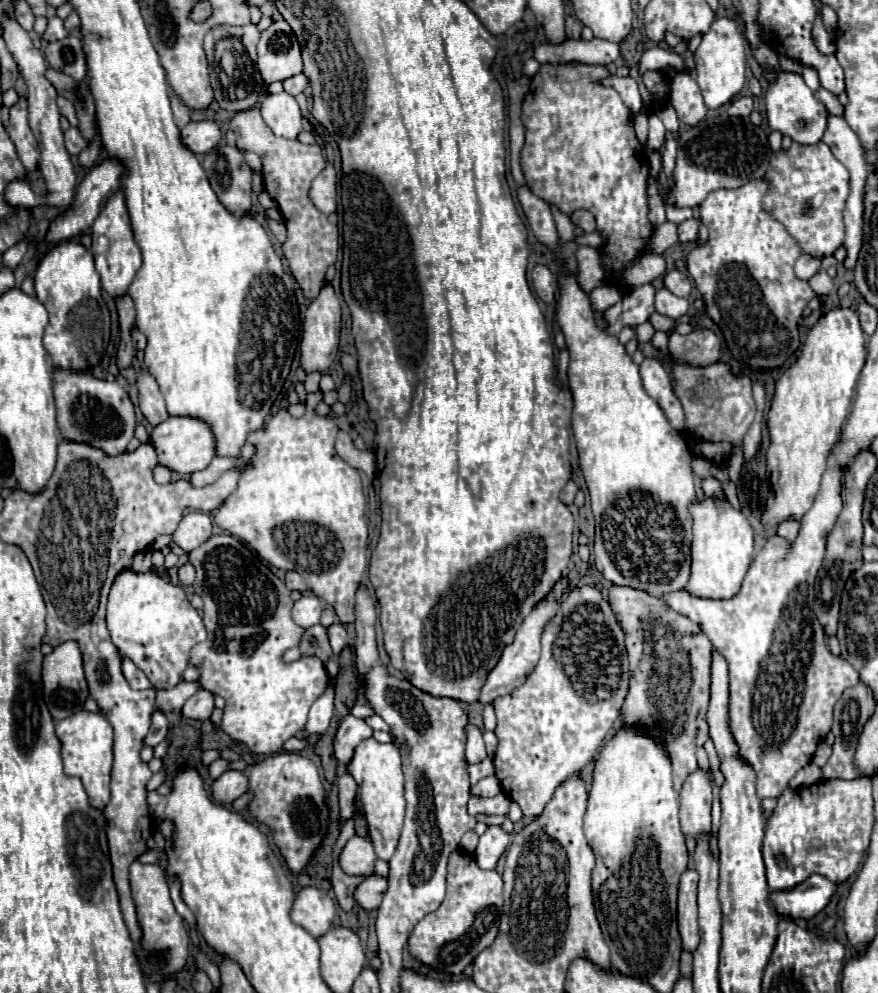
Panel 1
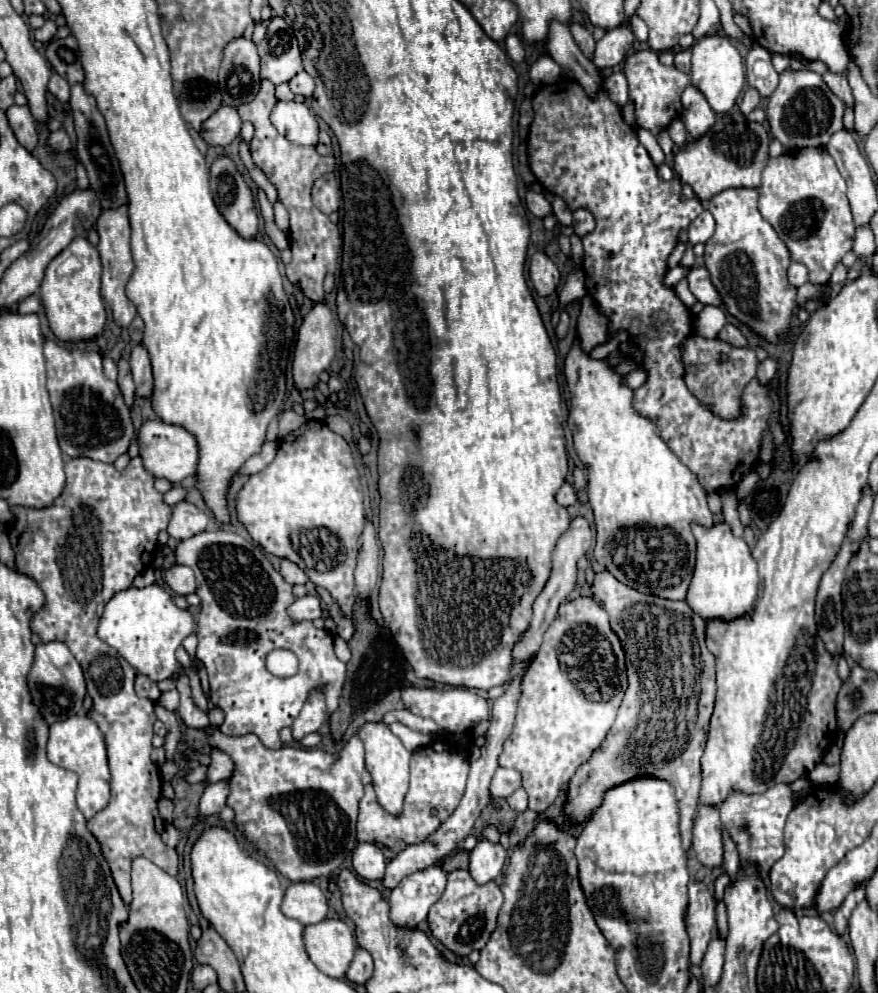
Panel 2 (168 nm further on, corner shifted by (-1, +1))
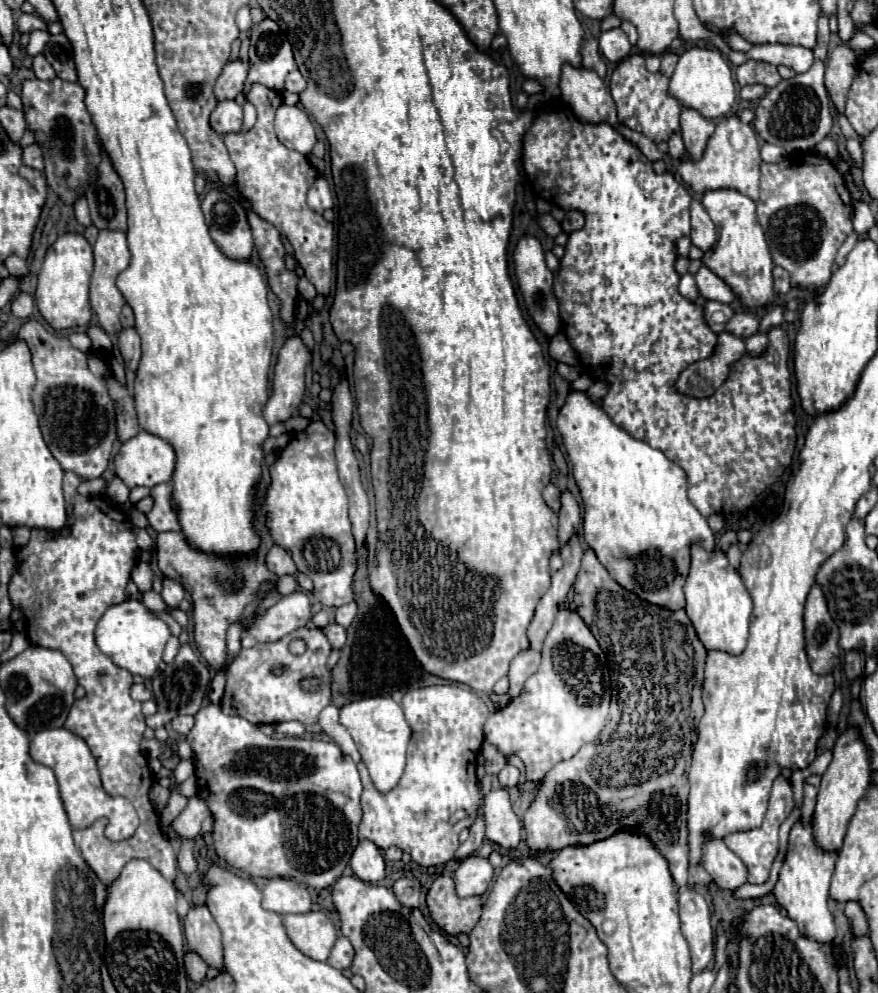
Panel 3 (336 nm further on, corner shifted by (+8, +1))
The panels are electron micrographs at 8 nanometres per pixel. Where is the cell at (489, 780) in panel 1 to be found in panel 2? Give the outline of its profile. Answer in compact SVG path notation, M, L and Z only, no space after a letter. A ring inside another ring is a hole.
M499 767L497 773L493 775L491 781L491 797L493 799L505 799L509 797L517 787L521 787L521 775L513 769L503 769Z

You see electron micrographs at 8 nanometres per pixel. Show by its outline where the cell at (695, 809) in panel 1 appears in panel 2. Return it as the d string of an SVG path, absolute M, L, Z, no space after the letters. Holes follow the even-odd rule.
M699 803L697 815L693 821L693 851L697 859L707 867L721 865L723 845L721 845L721 819L715 805Z

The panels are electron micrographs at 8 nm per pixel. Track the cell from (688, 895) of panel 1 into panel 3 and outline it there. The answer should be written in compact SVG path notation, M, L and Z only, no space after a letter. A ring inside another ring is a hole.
M678 891L682 935L686 937L692 953L692 971L700 973L714 963L714 929L710 921L710 907L706 899L692 891Z

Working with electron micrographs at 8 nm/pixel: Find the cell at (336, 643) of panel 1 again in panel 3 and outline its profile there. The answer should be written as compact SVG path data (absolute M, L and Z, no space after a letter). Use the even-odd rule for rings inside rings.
M352 601L352 603L348 603L348 605L338 607L338 609L336 609L336 617L334 617L334 619L336 619L336 623L340 623L340 625L348 627L348 625L352 623L352 619L354 619L356 611L358 611L358 607L356 607L356 603Z

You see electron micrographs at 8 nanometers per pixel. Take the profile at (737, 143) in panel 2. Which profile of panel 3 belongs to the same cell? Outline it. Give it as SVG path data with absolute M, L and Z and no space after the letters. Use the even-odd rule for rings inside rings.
M724 117L724 121L716 123L716 131L706 145L704 157L700 161L682 161L678 173L696 193L706 193L710 189L736 189L752 201L758 201L760 163L760 145L754 129L744 123L740 129L738 117Z

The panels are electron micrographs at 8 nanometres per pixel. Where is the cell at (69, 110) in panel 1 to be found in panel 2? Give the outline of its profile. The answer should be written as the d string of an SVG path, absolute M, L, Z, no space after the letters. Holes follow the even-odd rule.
M53 73L51 81L49 81L49 91L55 95L55 99L59 103L67 103L69 101L69 83L65 81L65 77Z

